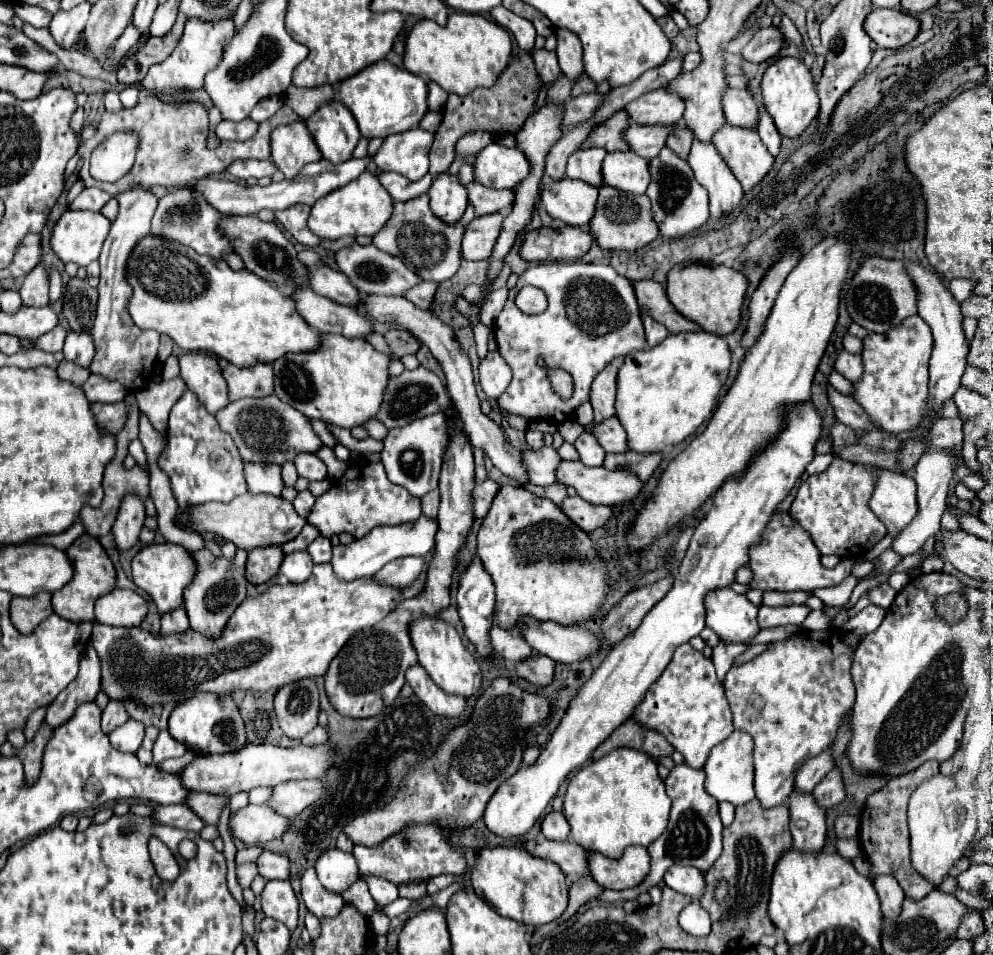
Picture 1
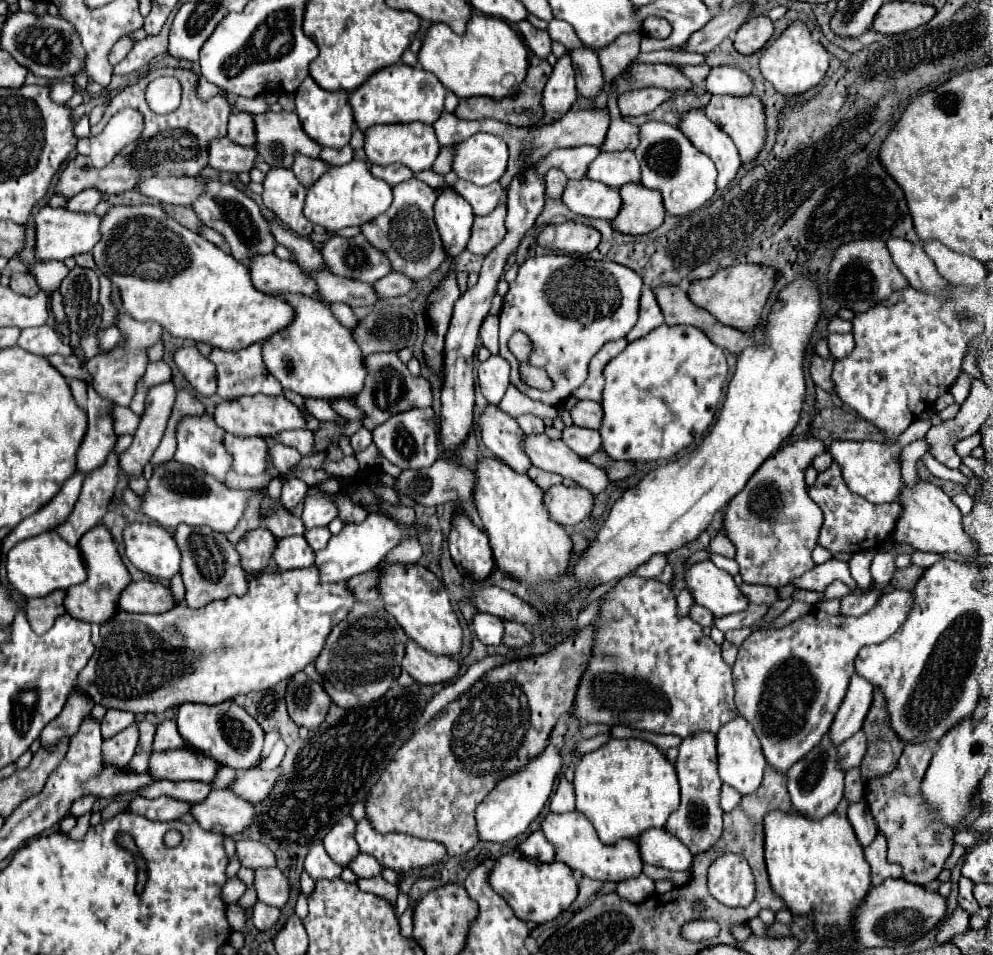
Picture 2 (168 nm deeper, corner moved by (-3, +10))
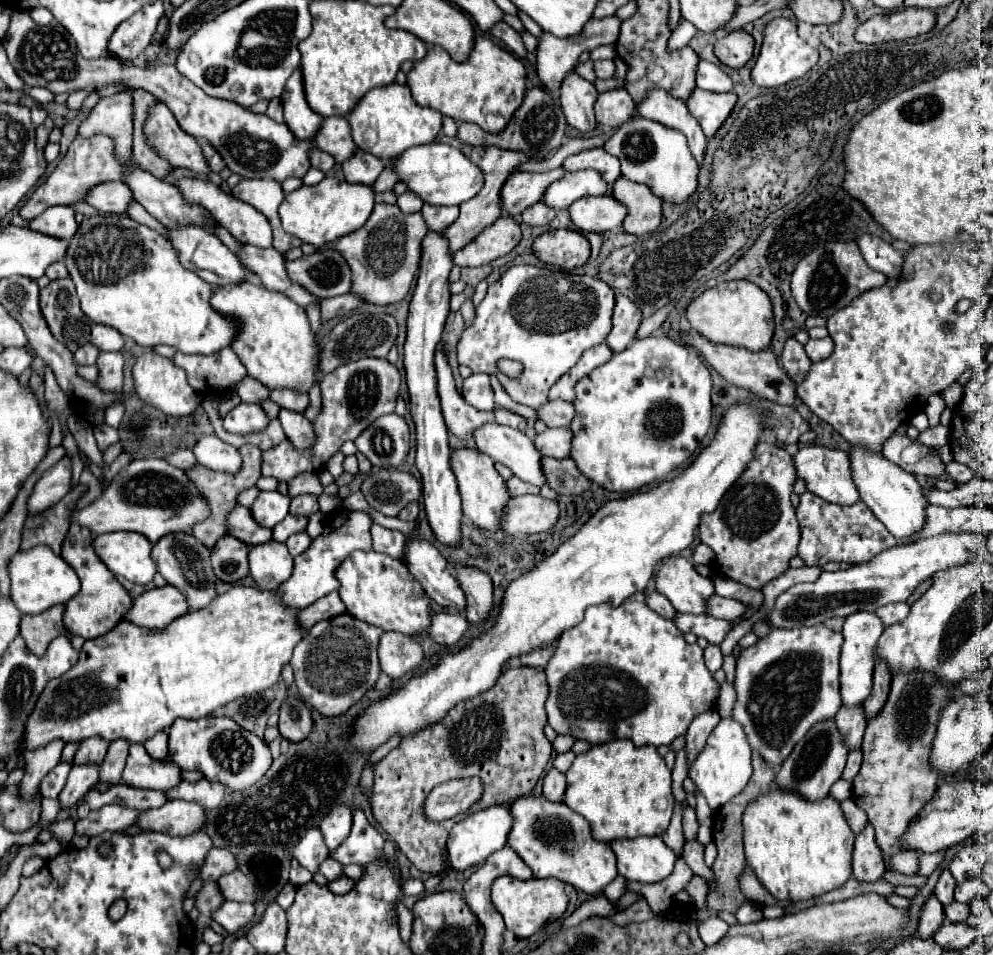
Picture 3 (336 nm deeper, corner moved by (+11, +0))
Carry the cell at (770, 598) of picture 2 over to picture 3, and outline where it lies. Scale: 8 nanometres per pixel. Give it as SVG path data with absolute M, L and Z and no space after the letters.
M714 594L710 598L710 616L718 616L722 620L740 620L744 614L746 614L748 606L738 602L738 600L732 600L732 598L722 598L718 594Z

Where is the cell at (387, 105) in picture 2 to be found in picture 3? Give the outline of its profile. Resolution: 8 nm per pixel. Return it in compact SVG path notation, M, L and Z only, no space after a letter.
M398 82L388 84L386 88L374 88L374 92L368 92L356 104L354 112L346 116L346 120L350 122L352 138L358 144L358 148L384 160L400 156L410 146L434 142L442 128L442 114L428 106L422 108L412 98L412 90Z

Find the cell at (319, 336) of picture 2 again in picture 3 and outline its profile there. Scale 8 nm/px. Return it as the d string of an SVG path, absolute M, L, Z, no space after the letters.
M254 282L238 284L238 288L230 288L230 292L216 288L210 304L240 322L242 334L236 336L232 348L246 366L248 376L262 382L268 390L288 388L296 394L308 394L308 390L320 382L320 346L304 308Z

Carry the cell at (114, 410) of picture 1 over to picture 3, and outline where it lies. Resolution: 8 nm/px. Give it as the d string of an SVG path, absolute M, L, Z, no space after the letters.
M66 454L58 464L54 464L50 470L42 474L42 478L36 482L32 496L28 498L28 512L38 514L46 508L48 504L56 504L66 496L70 490L70 476L72 476L72 466L70 466L70 456Z

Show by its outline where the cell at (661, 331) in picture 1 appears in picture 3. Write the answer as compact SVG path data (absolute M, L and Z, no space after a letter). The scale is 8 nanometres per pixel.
M618 294L616 296L616 308L612 316L612 332L608 336L608 346L612 352L622 352L636 340L636 332L642 322L642 312L640 308L628 298Z

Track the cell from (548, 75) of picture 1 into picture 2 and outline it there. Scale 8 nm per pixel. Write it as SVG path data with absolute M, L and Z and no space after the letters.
M528 20L518 22L518 30L520 30L520 34L524 36L528 48L530 48L538 58L546 58L546 56L550 54L550 44L552 44L552 40L550 40L550 36L548 36L546 30L534 28Z

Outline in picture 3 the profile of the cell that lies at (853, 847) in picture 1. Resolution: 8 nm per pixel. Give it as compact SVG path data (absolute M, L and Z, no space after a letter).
M838 780L832 788L830 788L830 796L834 798L834 800L838 800L838 802L842 802L842 800L846 800L846 798L850 798L850 788L852 788L852 784L850 782L844 782L844 780Z

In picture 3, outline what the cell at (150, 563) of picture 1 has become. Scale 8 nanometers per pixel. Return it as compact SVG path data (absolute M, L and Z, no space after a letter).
M100 534L92 546L108 570L134 584L150 584L158 572L156 560L152 558L152 544L142 534Z

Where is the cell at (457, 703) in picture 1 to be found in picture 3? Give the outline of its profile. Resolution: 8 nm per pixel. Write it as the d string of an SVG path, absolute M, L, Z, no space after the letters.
M384 632L378 646L382 672L392 680L398 680L418 668L424 660L422 646L416 640L406 640L406 636L394 636L392 632Z

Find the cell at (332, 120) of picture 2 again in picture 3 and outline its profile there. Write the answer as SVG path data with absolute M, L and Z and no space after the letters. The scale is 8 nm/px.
M296 72L290 76L286 84L282 104L284 104L284 122L290 128L290 132L298 140L314 140L318 130L322 128L324 118L312 112L312 108L306 104L302 78L298 78Z

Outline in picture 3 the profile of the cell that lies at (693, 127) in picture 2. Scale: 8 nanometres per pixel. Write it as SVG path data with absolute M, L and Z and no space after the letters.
M652 90L648 92L648 98L640 104L640 116L654 120L666 128L674 128L682 132L688 140L690 152L694 154L698 166L704 166L704 154L708 146L708 138L704 136L698 120L690 116L686 104L678 98L668 96L664 90Z

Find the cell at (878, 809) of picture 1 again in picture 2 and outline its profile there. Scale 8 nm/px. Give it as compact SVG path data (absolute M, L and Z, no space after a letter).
M908 742L896 768L890 774L868 780L864 786L864 798L872 816L876 818L880 832L888 838L888 862L900 864L904 878L914 884L932 882L942 872L944 862L954 848L954 830L950 826L940 826L940 822L932 822L932 814L928 814L928 806L924 806L920 794L920 784L934 748L936 742Z

